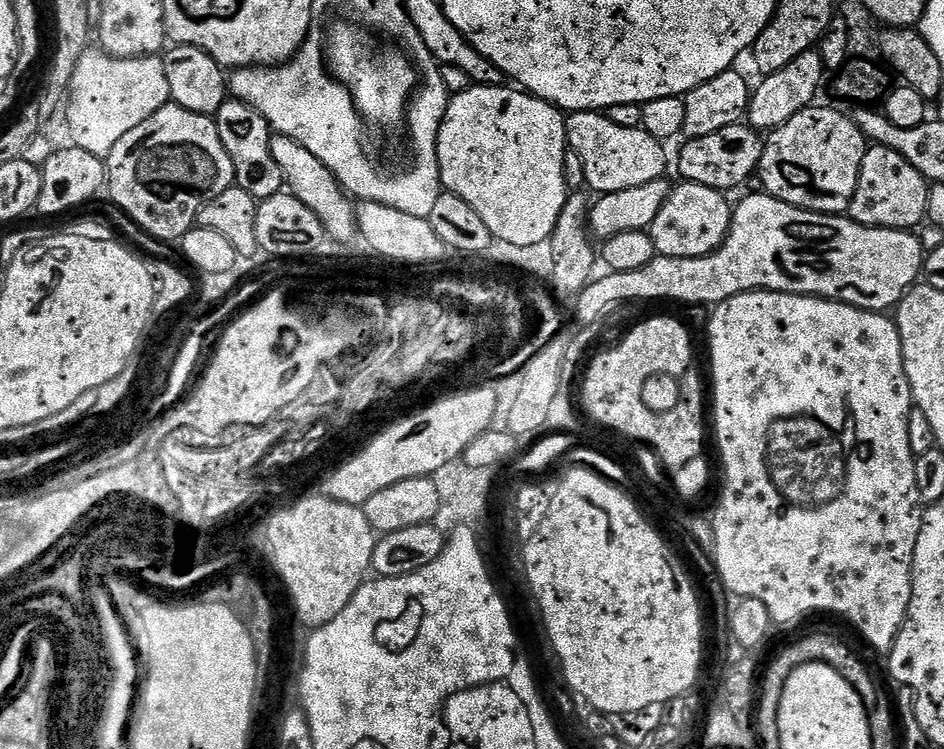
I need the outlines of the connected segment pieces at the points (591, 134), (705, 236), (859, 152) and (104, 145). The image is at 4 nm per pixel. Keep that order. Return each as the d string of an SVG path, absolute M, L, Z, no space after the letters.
M574 112L567 117L566 123L568 148L574 154L578 154L578 158L582 158L585 185L589 189L592 187L596 194L634 190L634 186L646 186L646 182L654 182L665 175L664 171L668 168L668 156L664 153L665 145L646 134L643 128L614 126L614 122L610 122L607 115L599 112Z
M680 182L669 191L658 218L651 226L652 241L657 253L670 258L698 258L722 246L732 225L733 205L723 191L710 186Z
M819 106L804 108L798 114L794 114L794 118L790 118L790 122L786 122L781 128L774 128L767 133L764 140L764 153L758 167L758 179L760 178L761 182L764 183L763 191L767 195L778 198L790 206L804 208L807 212L825 212L827 216L844 214L847 213L850 202L854 198L854 190L858 186L858 174L862 170L862 158L868 152L869 147L869 141L864 139L862 130L858 130L858 126L852 121L851 115L847 111L839 112L836 108L819 108Z
M85 50L81 54L68 83L68 120L75 147L107 158L110 150L118 146L122 134L130 134L130 130L142 126L150 114L158 114L158 110L169 103L170 97L164 61L159 55L119 60L103 50L92 51Z

